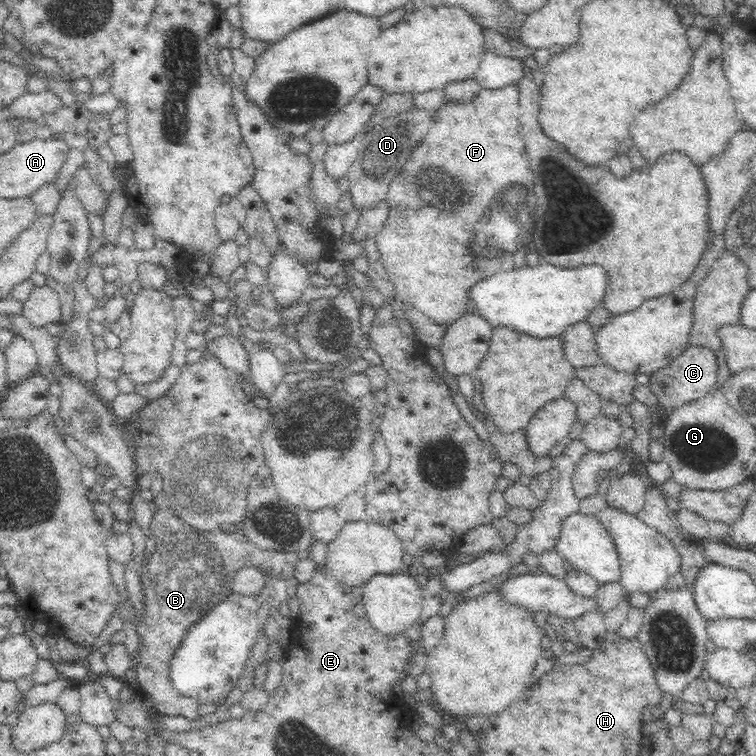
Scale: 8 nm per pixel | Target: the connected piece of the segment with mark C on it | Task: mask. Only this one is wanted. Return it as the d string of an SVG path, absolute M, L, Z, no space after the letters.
M689 344L686 350L677 356L670 364L652 372L649 382L649 388L656 394L659 404L669 412L679 404L706 396L713 386L716 386L718 380L718 360L716 352L710 346L702 344Z

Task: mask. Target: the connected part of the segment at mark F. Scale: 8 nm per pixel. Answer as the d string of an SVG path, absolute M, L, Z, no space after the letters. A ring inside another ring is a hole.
M506 85L495 89L484 89L479 96L466 103L450 103L446 107L442 106L440 110L444 110L444 120L438 120L438 124L434 124L430 128L430 134L422 140L420 148L412 152L410 160L405 164L402 172L390 184L386 199L390 201L392 210L390 216L384 223L384 228L375 236L378 251L380 252L380 262L385 266L387 272L386 277L393 283L395 287L396 299L399 300L399 306L403 305L408 311L423 312L434 324L438 324L446 330L454 321L463 314L468 313L470 304L474 304L472 298L472 288L486 280L488 276L494 276L506 270L514 270L518 266L526 265L526 242L530 232L534 230L534 184L532 184L532 168L530 162L526 158L526 150L524 150L524 140L520 138L516 126L518 124L518 116L521 113L521 105L519 104L519 87L517 85ZM484 216L492 216L492 220L508 220L508 224L484 224ZM438 218L444 218L444 226L438 224Z

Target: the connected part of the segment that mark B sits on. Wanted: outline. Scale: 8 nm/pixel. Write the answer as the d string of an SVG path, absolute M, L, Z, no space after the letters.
M169 503L153 511L148 526L143 581L146 585L148 610L140 631L143 643L142 664L137 681L148 702L162 715L185 716L194 724L208 722L210 716L200 710L200 699L182 693L170 675L176 652L182 648L190 628L235 593L233 580L242 567L255 568L276 581L293 580L298 551L260 548L243 531L227 531L223 526L200 530L189 524Z

